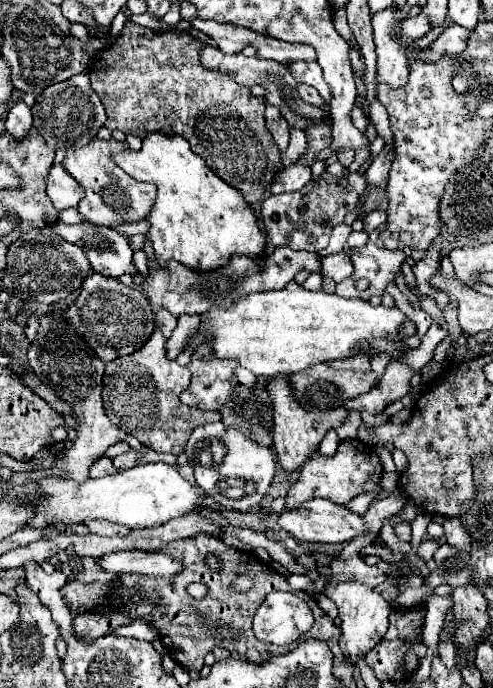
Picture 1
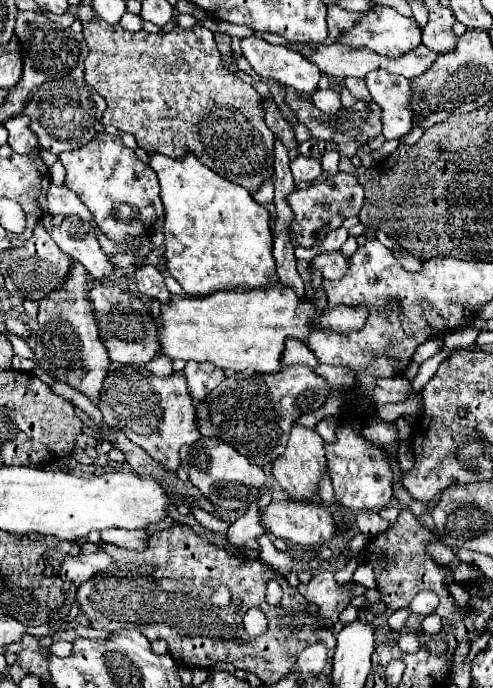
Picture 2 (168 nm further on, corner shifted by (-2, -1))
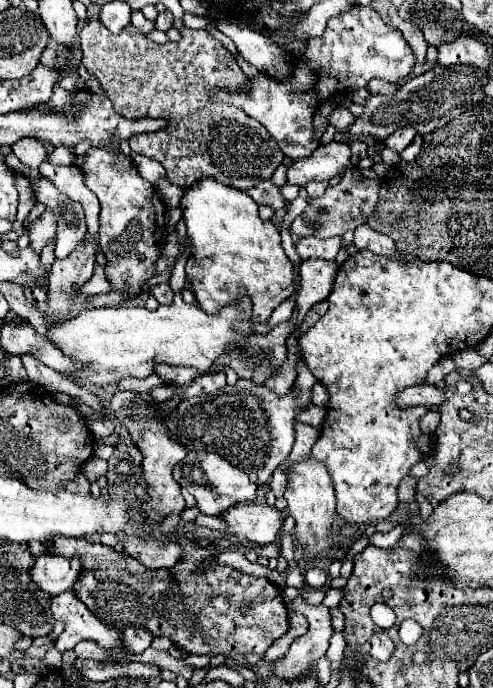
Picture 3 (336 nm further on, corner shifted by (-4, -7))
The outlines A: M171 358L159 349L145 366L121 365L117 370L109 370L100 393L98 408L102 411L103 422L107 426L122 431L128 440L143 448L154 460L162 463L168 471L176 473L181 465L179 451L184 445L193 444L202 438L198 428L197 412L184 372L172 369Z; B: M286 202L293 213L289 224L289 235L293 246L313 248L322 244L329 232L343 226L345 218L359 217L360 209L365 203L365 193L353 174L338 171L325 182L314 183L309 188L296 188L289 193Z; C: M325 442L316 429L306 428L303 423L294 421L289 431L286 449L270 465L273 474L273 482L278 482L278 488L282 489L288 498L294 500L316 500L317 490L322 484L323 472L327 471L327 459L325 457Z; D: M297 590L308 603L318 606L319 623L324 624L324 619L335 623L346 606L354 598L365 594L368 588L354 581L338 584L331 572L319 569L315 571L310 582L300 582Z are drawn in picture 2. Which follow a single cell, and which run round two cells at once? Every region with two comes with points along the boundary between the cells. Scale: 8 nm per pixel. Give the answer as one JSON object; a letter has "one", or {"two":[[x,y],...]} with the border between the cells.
{"A":{"two":[[144,367],[160,376],[174,372]]},"B":"one","C":"one","D":"one"}

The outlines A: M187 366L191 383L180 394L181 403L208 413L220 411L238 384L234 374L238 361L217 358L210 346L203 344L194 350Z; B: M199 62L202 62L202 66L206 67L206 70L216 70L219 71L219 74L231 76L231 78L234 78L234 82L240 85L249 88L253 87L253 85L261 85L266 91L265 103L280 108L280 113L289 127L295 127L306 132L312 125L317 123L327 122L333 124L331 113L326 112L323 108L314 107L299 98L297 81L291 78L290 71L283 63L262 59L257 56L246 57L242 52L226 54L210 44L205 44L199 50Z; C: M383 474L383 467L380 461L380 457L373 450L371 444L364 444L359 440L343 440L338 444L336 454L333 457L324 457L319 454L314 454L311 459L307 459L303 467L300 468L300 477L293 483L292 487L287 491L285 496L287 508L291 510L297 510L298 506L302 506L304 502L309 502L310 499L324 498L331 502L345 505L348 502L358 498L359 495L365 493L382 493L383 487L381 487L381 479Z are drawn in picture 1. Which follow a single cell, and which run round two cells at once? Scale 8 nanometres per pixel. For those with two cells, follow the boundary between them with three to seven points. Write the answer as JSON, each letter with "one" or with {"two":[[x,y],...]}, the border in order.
{"A":"one","B":"one","C":"one"}

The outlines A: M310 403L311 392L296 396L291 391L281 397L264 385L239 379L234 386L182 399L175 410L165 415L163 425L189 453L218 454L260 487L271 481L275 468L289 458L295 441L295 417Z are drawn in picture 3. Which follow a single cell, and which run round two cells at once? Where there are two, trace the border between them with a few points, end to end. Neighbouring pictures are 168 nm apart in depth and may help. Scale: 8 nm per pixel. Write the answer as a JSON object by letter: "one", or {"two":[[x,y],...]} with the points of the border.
{"A":"one"}

